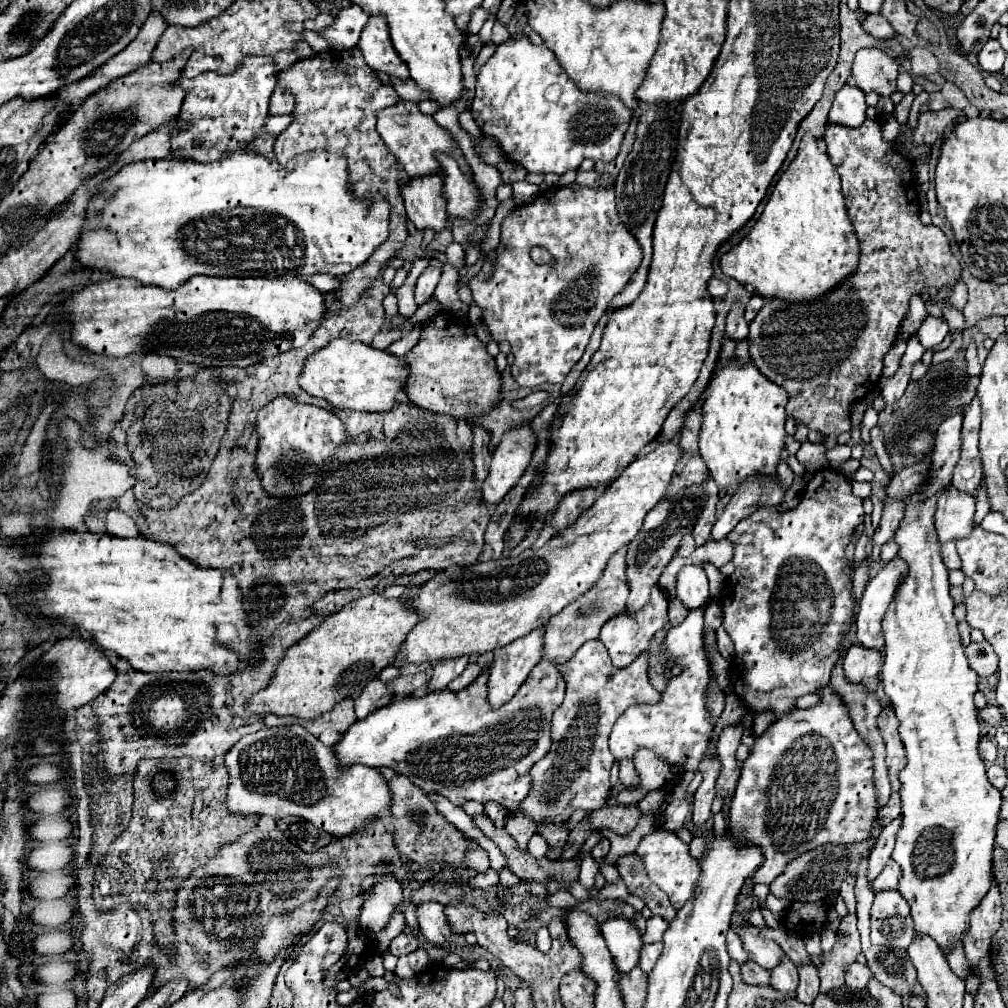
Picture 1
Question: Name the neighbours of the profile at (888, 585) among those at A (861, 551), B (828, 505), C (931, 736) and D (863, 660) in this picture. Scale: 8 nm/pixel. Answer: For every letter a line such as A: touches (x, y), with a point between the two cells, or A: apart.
A: apart
B: touches (854, 615)
C: touches (891, 599)
D: touches (867, 648)

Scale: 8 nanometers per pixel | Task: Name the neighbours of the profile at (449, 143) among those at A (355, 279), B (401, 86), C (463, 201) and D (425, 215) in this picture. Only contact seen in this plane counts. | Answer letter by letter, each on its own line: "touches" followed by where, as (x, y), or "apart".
A: touches (383, 141)
B: touches (410, 101)
C: touches (455, 160)
D: touches (425, 174)

